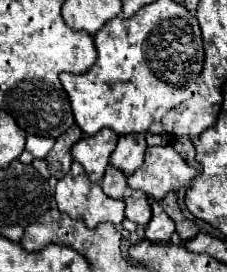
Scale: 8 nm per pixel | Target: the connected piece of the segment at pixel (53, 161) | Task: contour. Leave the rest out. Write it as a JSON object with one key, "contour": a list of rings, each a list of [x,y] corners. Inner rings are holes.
{"contour":[[[78,126],[68,128],[68,132],[64,132],[64,136],[56,138],[54,148],[52,148],[52,150],[48,152],[48,156],[46,156],[48,168],[50,168],[50,172],[52,172],[56,178],[62,178],[62,176],[70,170],[70,166],[72,166],[70,148],[72,148],[72,144],[76,144],[80,138],[82,138],[82,130],[80,130]]]}

